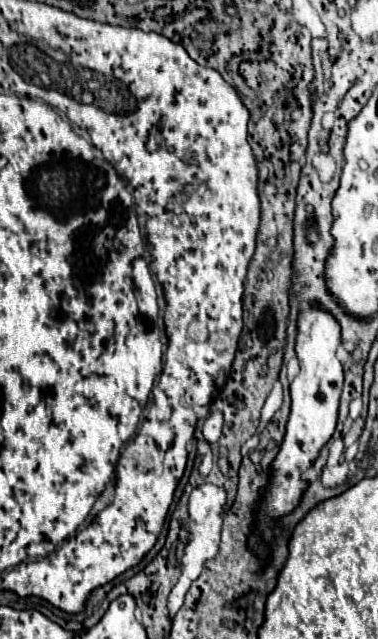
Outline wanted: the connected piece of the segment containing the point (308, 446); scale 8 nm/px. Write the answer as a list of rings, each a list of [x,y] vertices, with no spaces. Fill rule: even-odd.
[[[318,303],[298,311],[294,349],[300,361],[300,375],[290,383],[292,411],[282,447],[276,455],[276,461],[272,463],[272,493],[268,493],[268,505],[264,505],[260,513],[256,513],[256,527],[260,531],[268,531],[276,517],[290,513],[300,503],[300,497],[308,487],[308,483],[302,481],[300,475],[304,469],[312,467],[320,449],[326,445],[336,429],[338,399],[344,379],[342,363],[336,357],[340,343],[340,325],[332,313],[322,309]]]

